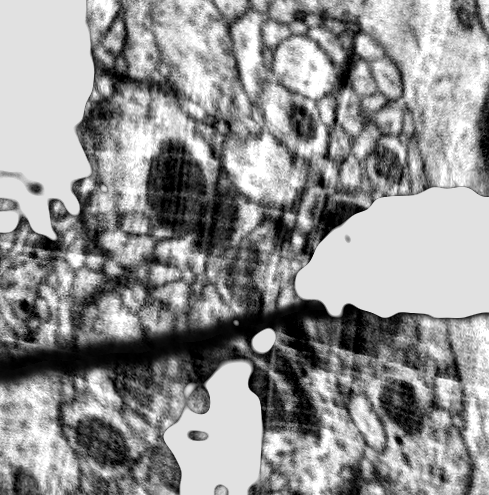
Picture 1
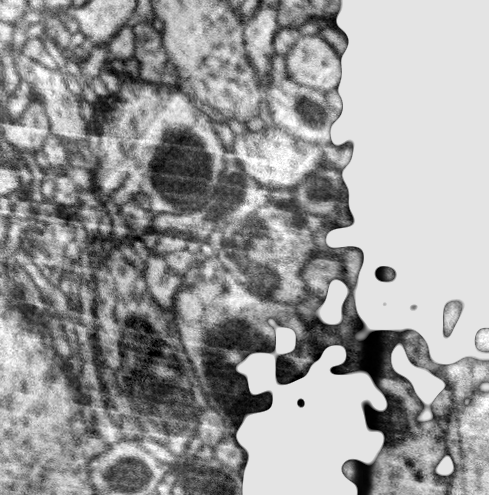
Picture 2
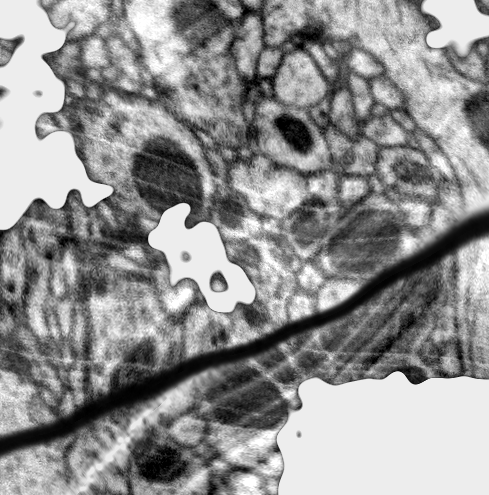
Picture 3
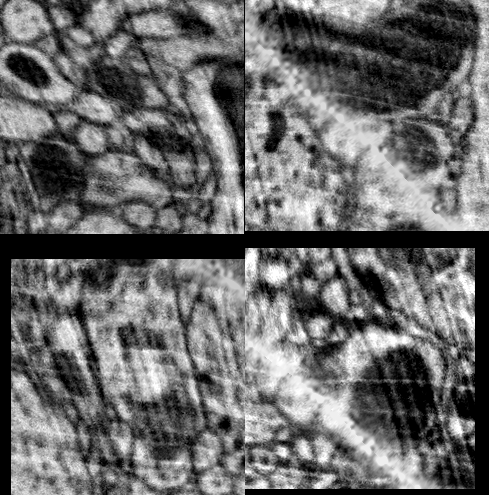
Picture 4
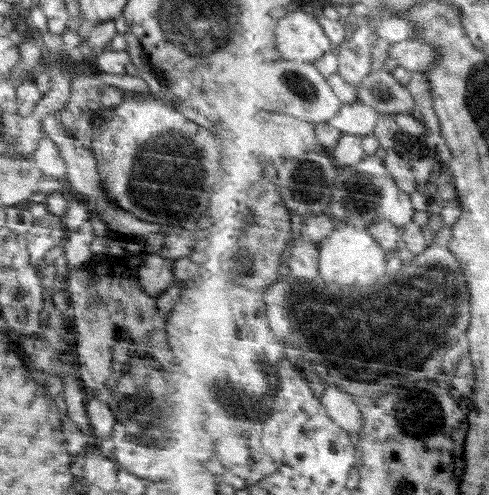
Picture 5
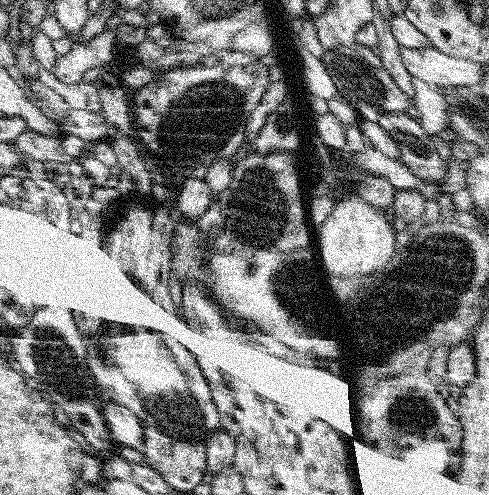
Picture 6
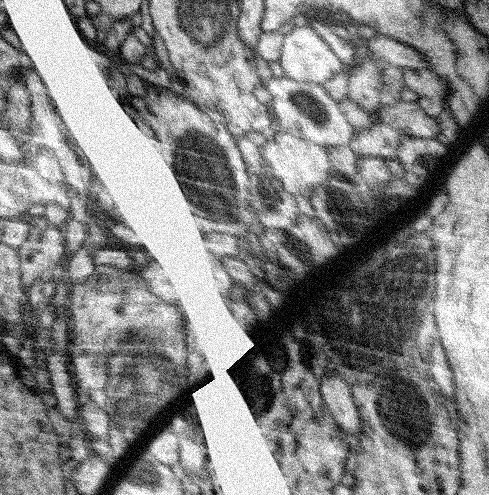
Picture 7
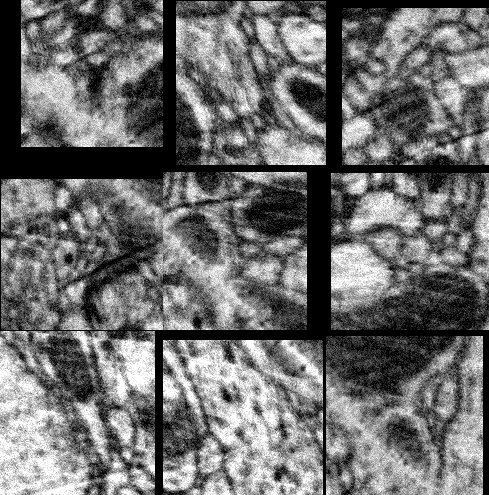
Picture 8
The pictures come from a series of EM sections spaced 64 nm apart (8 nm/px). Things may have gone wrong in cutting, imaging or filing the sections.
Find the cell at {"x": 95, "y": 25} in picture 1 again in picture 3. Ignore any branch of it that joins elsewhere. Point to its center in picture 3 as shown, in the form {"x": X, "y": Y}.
{"x": 81, "y": 10}

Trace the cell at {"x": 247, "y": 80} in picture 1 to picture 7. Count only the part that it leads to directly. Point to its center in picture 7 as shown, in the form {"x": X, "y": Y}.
{"x": 253, "y": 9}

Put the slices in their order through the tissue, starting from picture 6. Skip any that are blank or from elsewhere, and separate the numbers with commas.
6, 8, 4, 5, 7, 3, 2, 1

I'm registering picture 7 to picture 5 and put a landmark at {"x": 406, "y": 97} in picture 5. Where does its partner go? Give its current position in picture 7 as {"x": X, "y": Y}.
{"x": 435, "y": 124}

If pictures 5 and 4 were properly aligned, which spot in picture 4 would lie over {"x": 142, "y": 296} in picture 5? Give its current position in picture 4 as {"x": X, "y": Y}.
{"x": 164, "y": 294}

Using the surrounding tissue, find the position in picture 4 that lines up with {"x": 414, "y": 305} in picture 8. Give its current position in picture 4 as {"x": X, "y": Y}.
{"x": 415, "y": 29}

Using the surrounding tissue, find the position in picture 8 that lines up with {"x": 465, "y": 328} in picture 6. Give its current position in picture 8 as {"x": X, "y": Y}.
{"x": 460, "y": 360}

